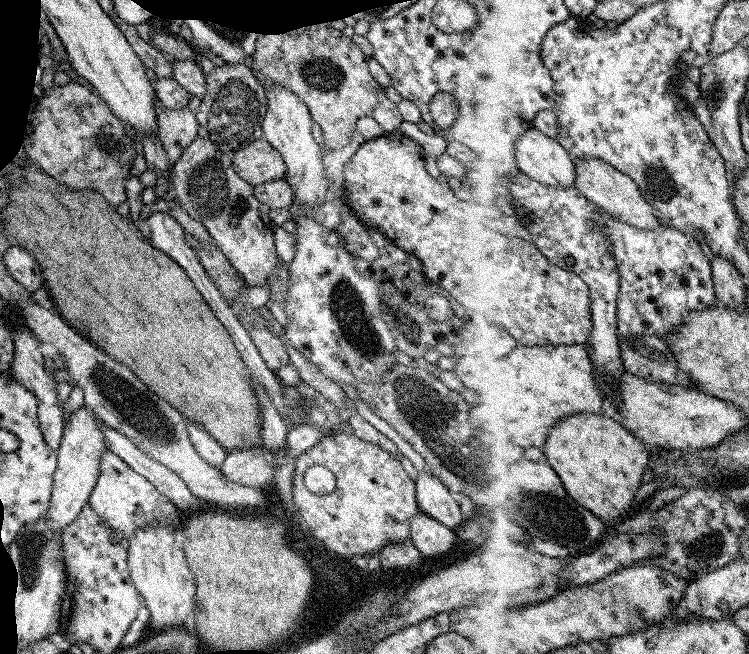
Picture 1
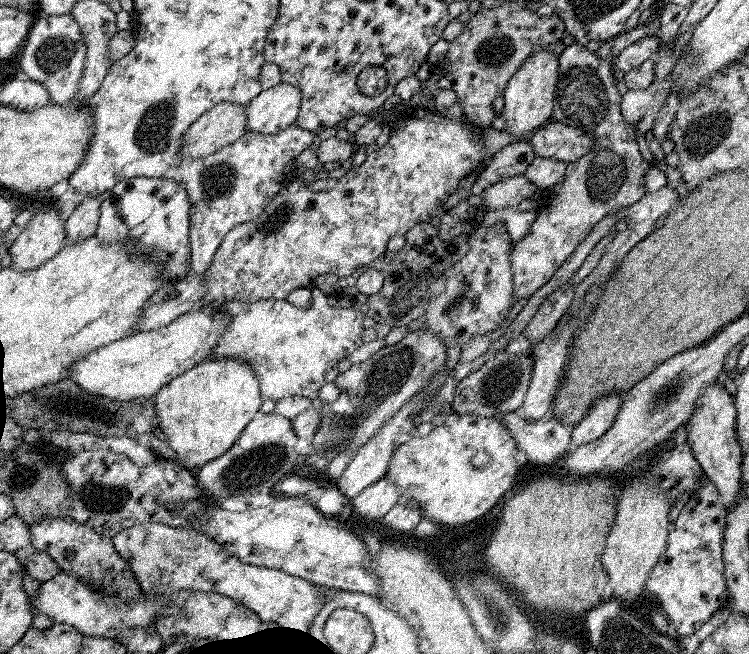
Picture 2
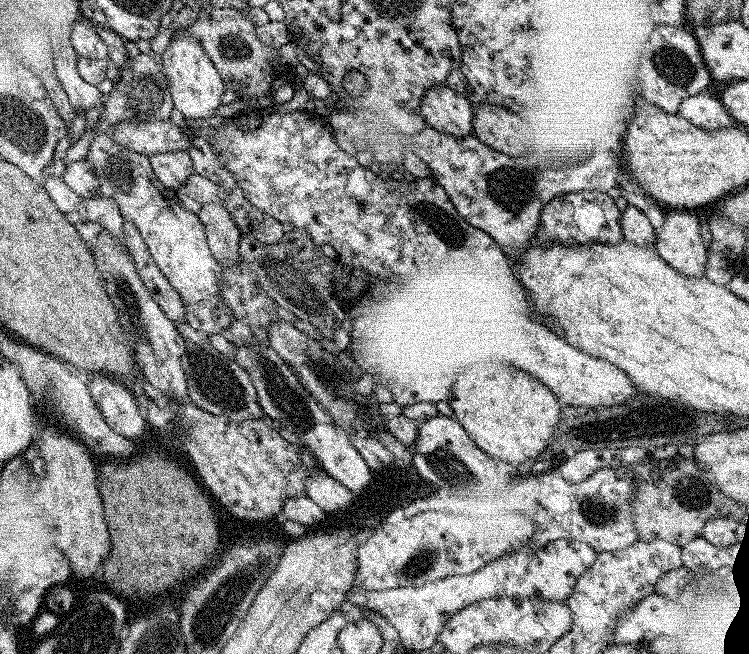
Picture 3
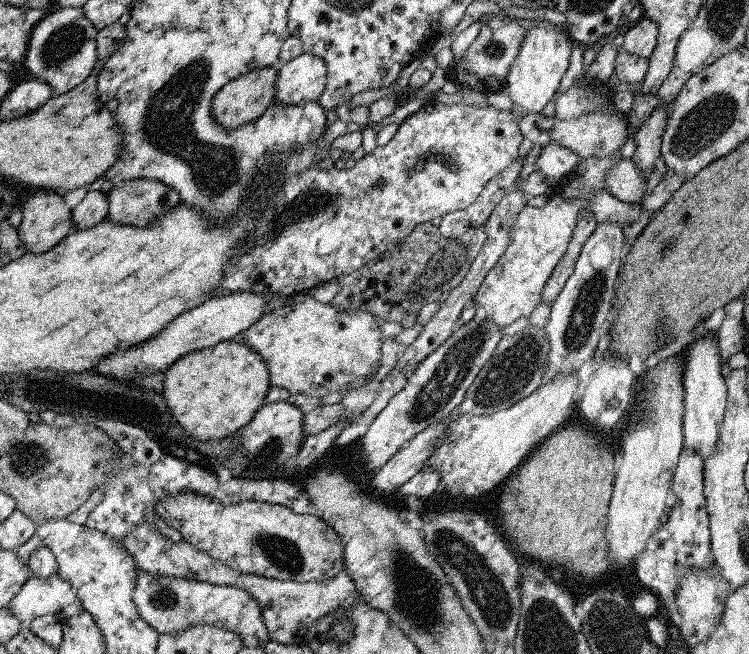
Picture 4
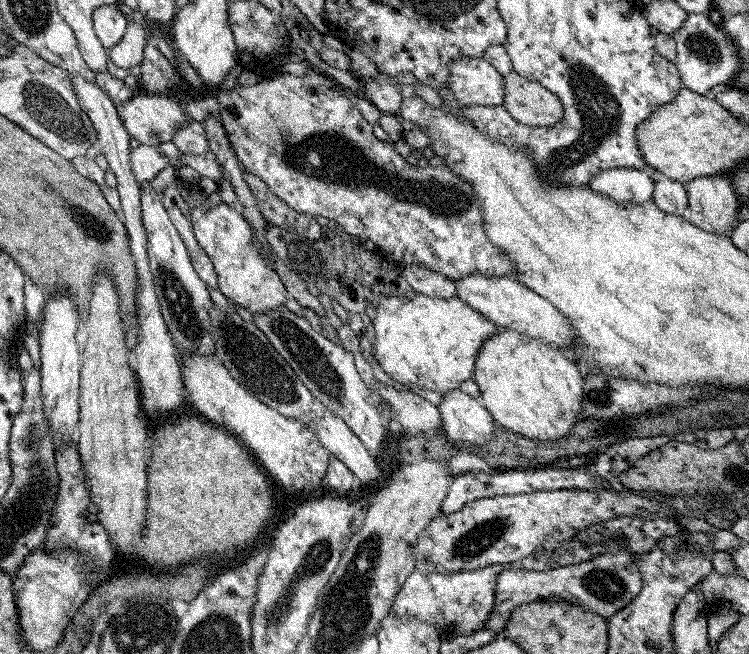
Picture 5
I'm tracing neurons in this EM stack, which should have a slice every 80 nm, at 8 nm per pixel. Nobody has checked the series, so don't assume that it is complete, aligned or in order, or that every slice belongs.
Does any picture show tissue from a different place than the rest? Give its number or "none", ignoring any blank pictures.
none

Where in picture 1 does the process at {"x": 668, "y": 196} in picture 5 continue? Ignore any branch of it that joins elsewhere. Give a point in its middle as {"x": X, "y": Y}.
{"x": 730, "y": 290}

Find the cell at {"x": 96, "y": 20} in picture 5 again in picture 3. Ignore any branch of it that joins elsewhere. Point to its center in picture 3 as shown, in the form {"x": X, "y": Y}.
{"x": 86, "y": 44}

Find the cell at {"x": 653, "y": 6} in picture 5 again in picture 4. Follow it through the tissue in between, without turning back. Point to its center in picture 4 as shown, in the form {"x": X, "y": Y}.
{"x": 102, "y": 11}

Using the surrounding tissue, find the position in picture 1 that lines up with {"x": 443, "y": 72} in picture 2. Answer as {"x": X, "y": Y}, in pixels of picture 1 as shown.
{"x": 373, "y": 94}

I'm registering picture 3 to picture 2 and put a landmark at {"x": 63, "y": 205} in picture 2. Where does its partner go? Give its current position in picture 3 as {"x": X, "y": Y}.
{"x": 661, "y": 221}

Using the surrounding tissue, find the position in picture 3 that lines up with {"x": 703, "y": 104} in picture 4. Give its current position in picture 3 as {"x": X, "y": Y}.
{"x": 19, "y": 98}

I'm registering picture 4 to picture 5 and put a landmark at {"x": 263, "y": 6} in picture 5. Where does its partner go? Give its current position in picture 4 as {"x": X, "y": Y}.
{"x": 485, "y": 27}

